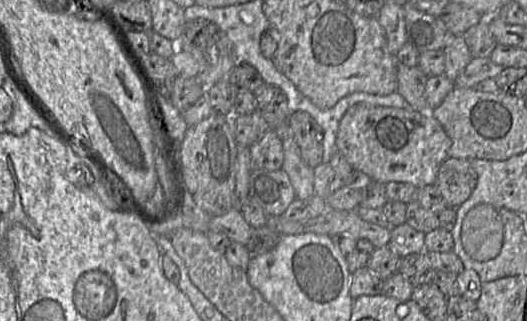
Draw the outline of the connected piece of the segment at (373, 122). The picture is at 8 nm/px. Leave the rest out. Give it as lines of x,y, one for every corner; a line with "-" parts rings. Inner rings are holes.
358,103
350,107
340,121
336,138
336,150
341,152
354,170
365,173
372,182
408,183
416,188
433,186
438,171
449,157
452,146
450,137
430,111
416,111

